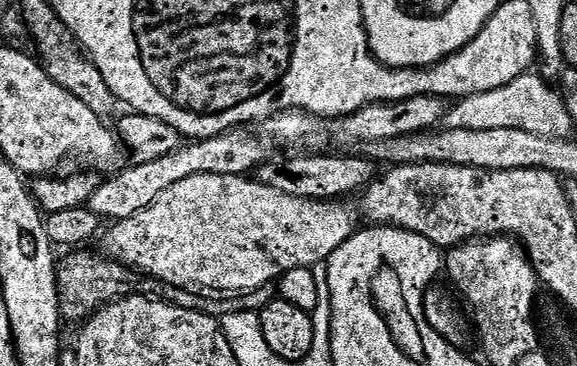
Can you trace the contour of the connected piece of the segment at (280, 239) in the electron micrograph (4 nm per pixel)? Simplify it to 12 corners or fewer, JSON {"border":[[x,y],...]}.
{"border":[[196,174],[103,234],[161,284],[234,295],[327,262],[341,202]]}

